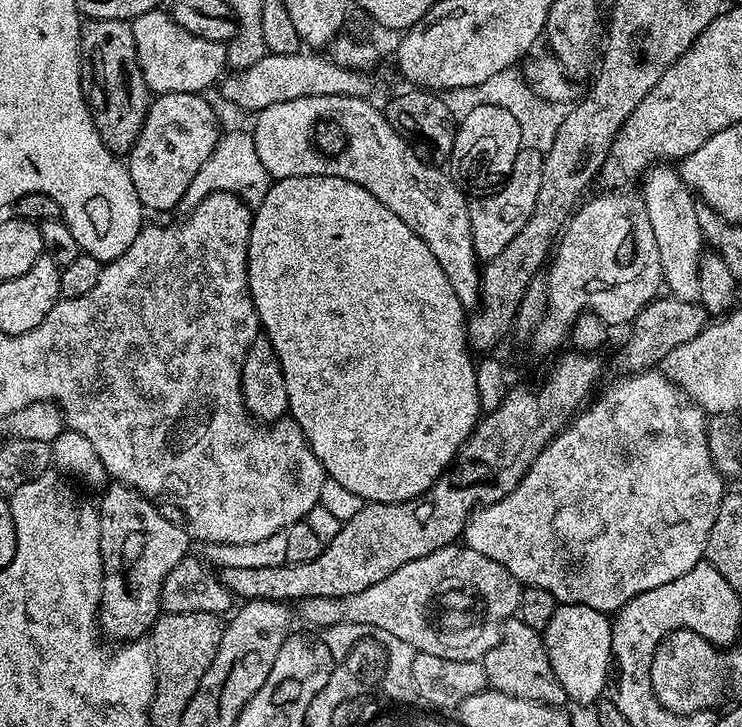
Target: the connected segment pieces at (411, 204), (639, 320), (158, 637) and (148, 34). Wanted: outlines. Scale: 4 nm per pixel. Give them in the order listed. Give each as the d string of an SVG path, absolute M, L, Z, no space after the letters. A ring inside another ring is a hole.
M319 96L318 98L294 98L294 102L274 102L274 106L266 106L262 111L255 113L256 125L251 125L250 128L259 161L265 166L272 180L294 178L295 176L337 176L370 190L370 194L374 194L374 198L378 198L378 202L382 202L387 208L394 210L394 214L398 214L398 218L402 218L402 222L406 222L406 226L410 226L410 230L414 230L414 234L418 234L418 238L422 238L422 242L426 242L426 246L430 246L430 254L434 254L434 258L438 258L438 266L442 266L442 270L446 270L446 278L450 278L450 286L454 286L454 294L458 298L458 302L462 302L465 310L475 309L480 303L482 268L478 263L470 234L469 197L466 195L465 189L461 188L447 171L439 172L438 169L431 168L426 161L420 160L419 154L400 137L403 135L388 121L387 115L381 109L379 112L370 101L371 99L359 96Z
M673 296L657 297L635 317L628 340L612 358L617 375L636 375L657 367L669 352L684 342L692 341L708 324L708 313L697 301L682 300Z
M164 612L152 625L150 647L159 679L168 680L171 676L180 676L181 697L185 701L194 698L194 690L198 690L198 682L202 674L214 662L214 654L218 654L218 642L222 642L224 624L221 617L214 612L191 612L190 614L174 614Z
M153 10L142 14L131 21L134 34L134 46L138 54L138 66L142 70L142 78L146 82L149 93L162 92L198 92L207 93L208 87L215 85L225 75L228 68L228 50L224 44L208 40L198 34L190 34L190 30L182 30L178 22L174 22L171 11Z

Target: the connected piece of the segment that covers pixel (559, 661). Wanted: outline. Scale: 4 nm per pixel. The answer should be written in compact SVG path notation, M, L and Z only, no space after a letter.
M557 603L554 618L542 630L544 645L550 658L550 666L562 686L565 697L576 704L595 705L596 701L605 695L610 684L610 669L612 666L612 621L609 613L599 612L585 604Z

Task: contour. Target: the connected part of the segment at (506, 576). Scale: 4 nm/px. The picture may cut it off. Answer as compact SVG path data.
M449 546L434 550L434 554L426 554L426 558L406 562L406 566L398 566L394 574L382 578L382 582L374 586L366 586L366 590L358 594L338 596L335 600L314 598L303 608L305 618L312 624L323 625L325 621L328 624L362 623L367 630L376 628L377 633L385 632L402 638L415 653L438 654L438 658L454 658L458 662L483 661L485 654L498 646L504 623L517 615L521 591L520 581L506 570L506 566L494 562L494 558L486 558L486 554L478 554L478 550Z

